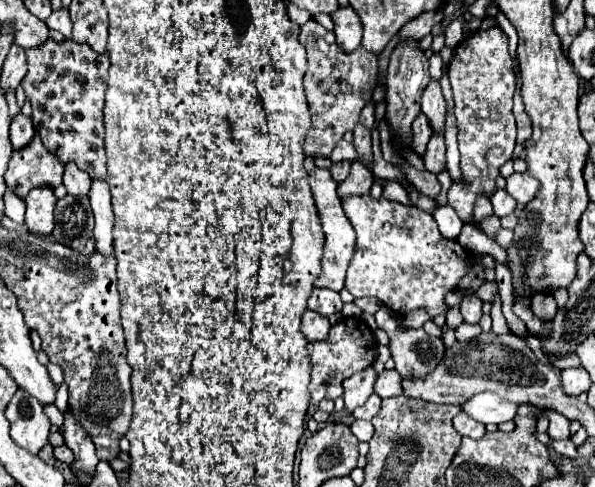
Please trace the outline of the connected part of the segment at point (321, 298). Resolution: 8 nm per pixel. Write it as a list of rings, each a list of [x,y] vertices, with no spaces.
[[[316,287],[312,291],[312,297],[308,299],[308,309],[316,311],[316,313],[320,313],[324,317],[330,317],[334,313],[340,313],[342,299],[340,299],[340,295],[336,291],[330,291],[326,287],[322,287],[322,289]]]

